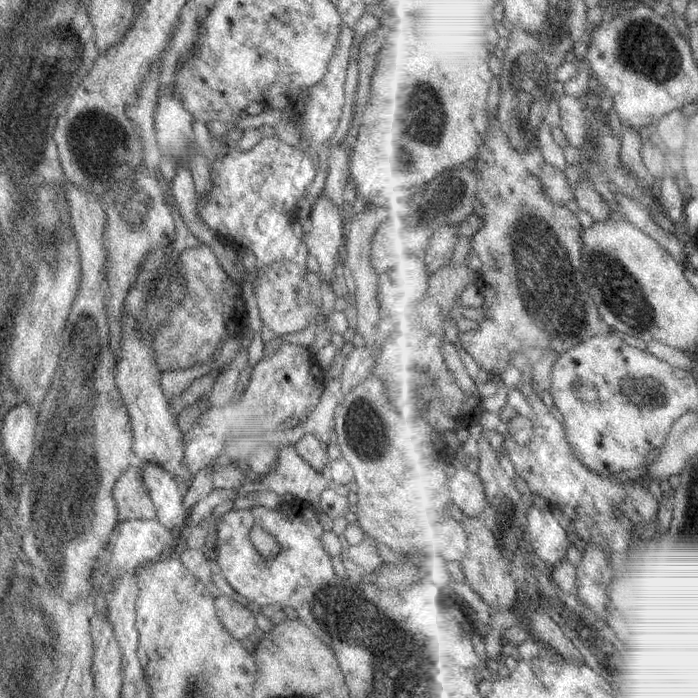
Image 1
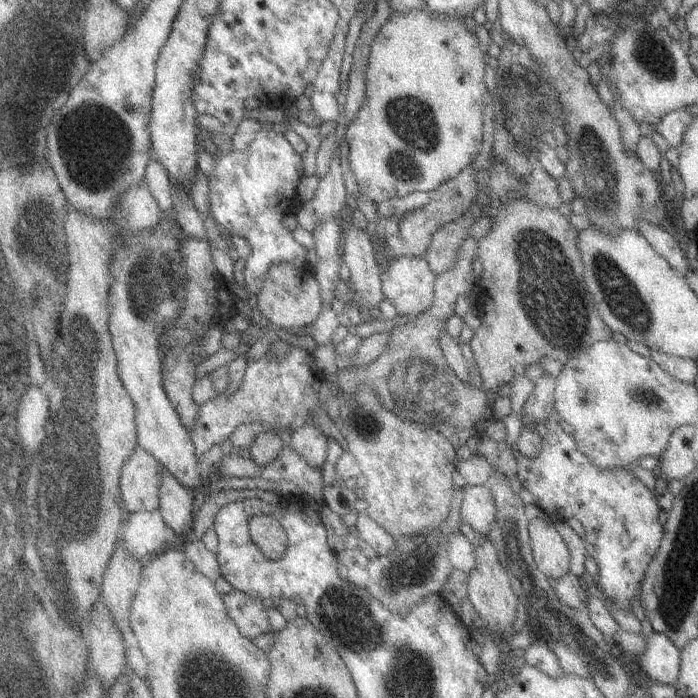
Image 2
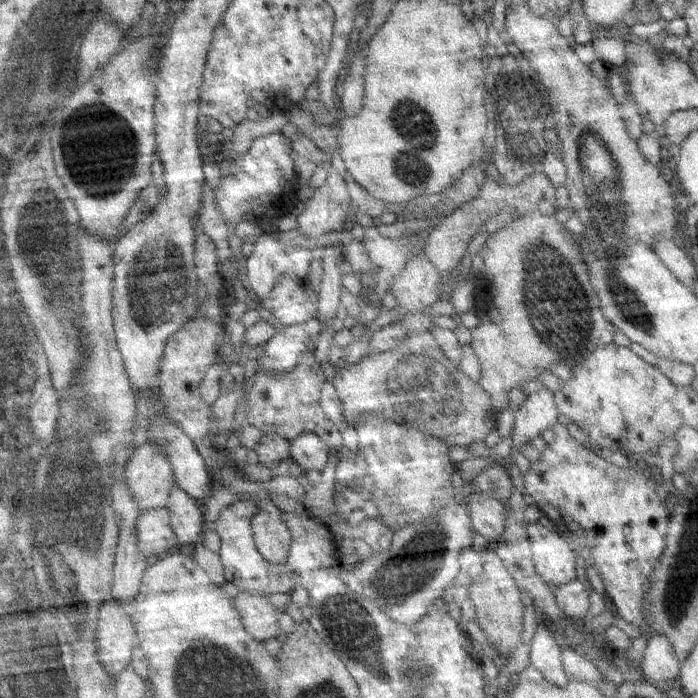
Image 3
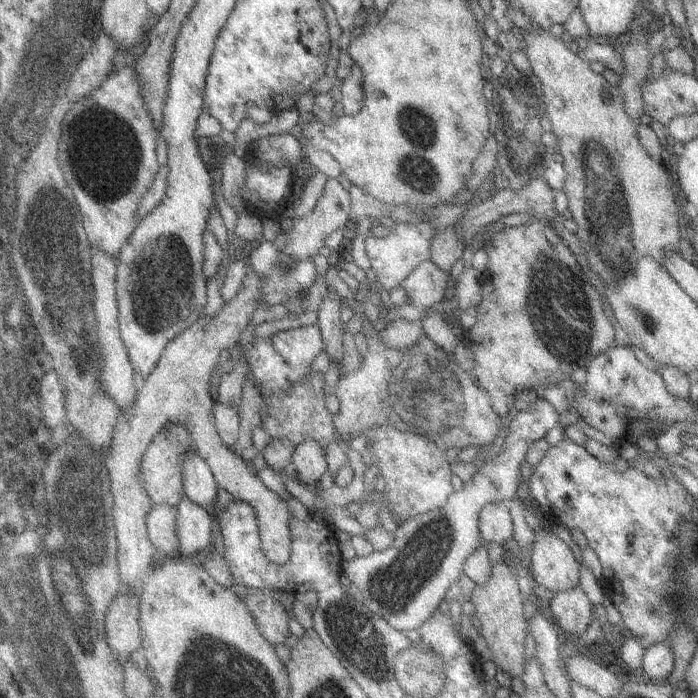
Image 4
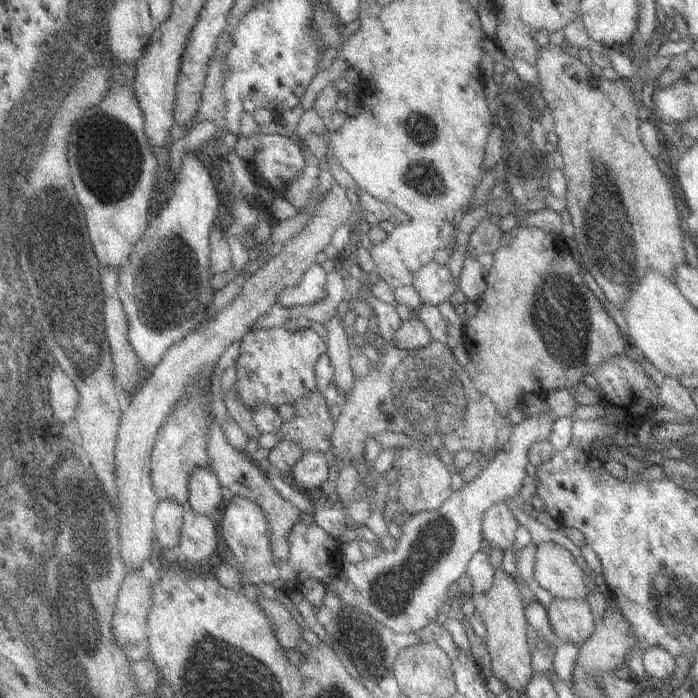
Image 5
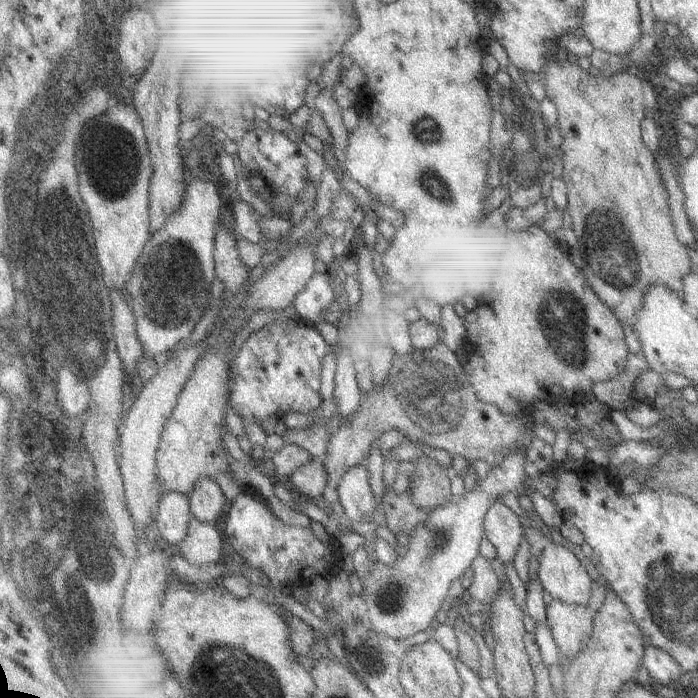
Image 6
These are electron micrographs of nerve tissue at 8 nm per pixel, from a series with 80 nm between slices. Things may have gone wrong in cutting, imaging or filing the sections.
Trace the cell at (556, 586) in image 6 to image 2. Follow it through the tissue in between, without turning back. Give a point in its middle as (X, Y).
(552, 554)

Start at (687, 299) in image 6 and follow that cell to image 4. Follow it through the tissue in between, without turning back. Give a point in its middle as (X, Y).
(687, 275)

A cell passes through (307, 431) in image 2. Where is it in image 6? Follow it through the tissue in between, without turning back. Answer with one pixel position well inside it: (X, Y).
(310, 480)

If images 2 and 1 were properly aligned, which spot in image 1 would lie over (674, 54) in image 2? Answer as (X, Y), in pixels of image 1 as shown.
(676, 55)

